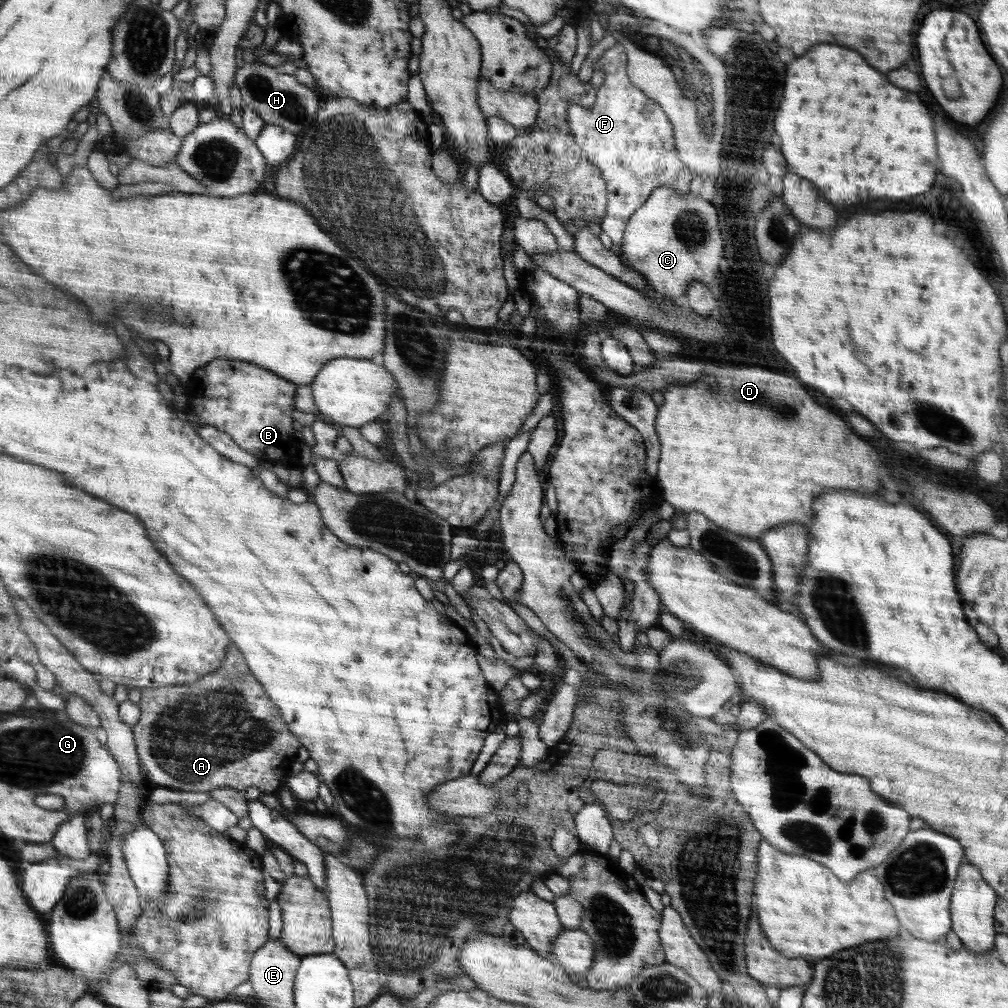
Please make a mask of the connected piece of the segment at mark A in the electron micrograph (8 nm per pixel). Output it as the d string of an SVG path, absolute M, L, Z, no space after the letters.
M232 644L232 650L227 650L226 660L218 671L211 672L203 678L190 684L172 687L160 688L142 688L140 701L137 703L141 711L140 719L136 725L131 727L135 729L136 748L139 748L140 760L143 760L145 771L148 772L148 780L154 785L168 788L176 788L185 792L210 792L216 788L234 788L244 792L250 787L256 787L262 794L279 791L286 784L290 775L291 767L297 760L296 754L300 750L301 742L292 734L286 726L286 722L280 718L280 710L268 700L267 690L260 685L254 674L248 669L247 662L244 660L243 653Z

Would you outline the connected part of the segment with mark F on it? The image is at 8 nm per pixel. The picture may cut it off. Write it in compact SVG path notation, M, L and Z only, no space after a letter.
M621 44L607 48L600 58L593 62L593 70L604 71L604 83L597 90L595 104L590 109L582 109L578 104L571 106L568 120L576 144L585 152L588 160L596 166L607 184L607 215L600 222L602 232L606 232L613 244L622 244L627 223L632 215L650 198L650 192L656 188L670 186L680 194L688 194L692 172L678 157L675 147L674 125L652 97L631 83L627 75L627 51Z

